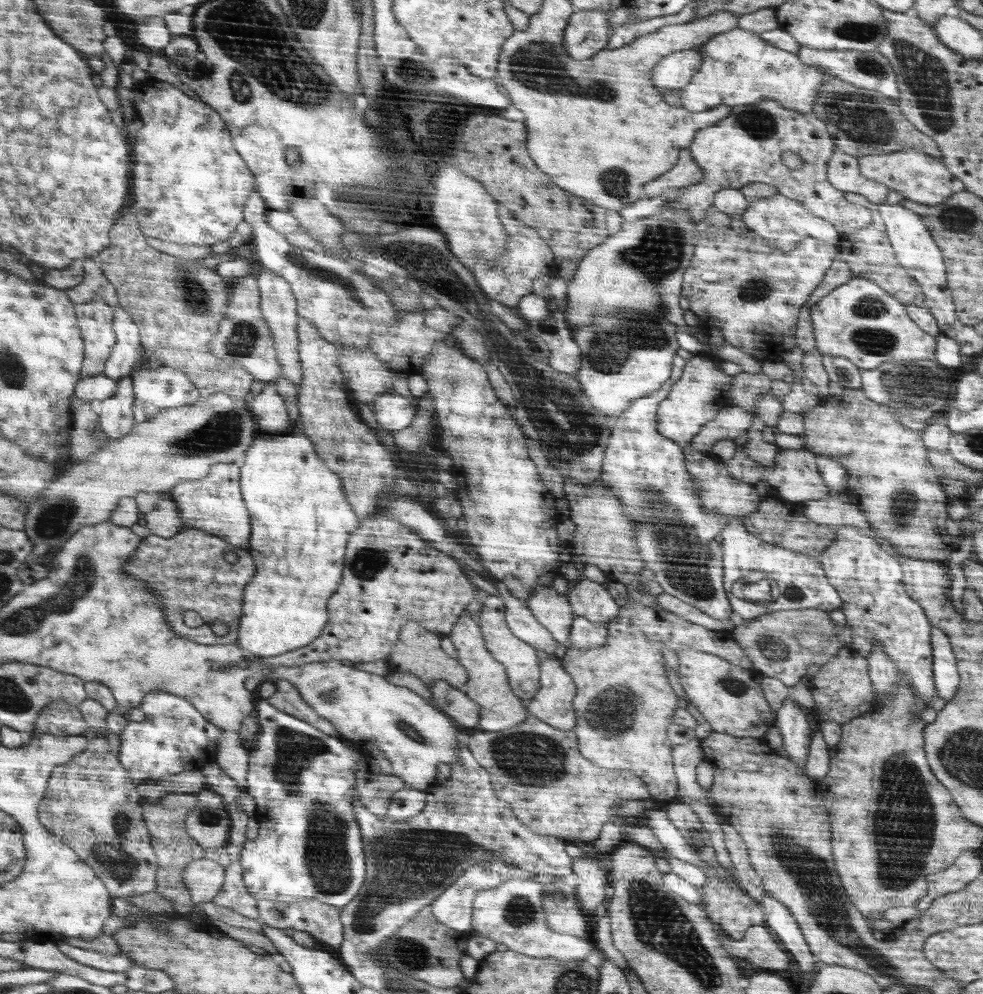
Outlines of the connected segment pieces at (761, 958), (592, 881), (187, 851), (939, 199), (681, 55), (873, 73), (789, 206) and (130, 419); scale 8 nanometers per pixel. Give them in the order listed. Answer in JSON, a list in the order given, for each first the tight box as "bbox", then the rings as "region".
[{"bbox":[720,925,792,970],"region":[[[752,925],[746,936],[733,939],[720,935],[720,942],[728,946],[728,952],[736,954],[741,960],[750,960],[750,964],[766,970],[784,970],[792,957],[774,934],[764,925]]]},{"bbox":[573,855,606,916],"region":[[[592,855],[576,857],[573,862],[573,871],[578,878],[578,885],[575,886],[577,901],[586,916],[596,914],[596,906],[605,899],[606,871]]]},{"bbox":[144,794,204,914],"region":[[[169,794],[159,801],[144,800],[144,816],[151,830],[155,851],[159,855],[161,867],[159,870],[159,889],[158,894],[171,900],[180,914],[189,914],[193,910],[193,900],[191,892],[183,881],[185,868],[193,861],[204,858],[204,848],[197,843],[195,839],[187,833],[186,818],[196,805],[199,804],[199,798],[195,794]]]},{"bbox":[858,149,967,204],"region":[[[914,149],[888,154],[866,155],[858,158],[860,172],[869,179],[888,185],[889,190],[903,194],[906,199],[927,204],[943,204],[953,194],[967,190],[964,182],[947,169],[947,166],[932,155]]]},{"bbox":[654,46,702,94],"region":[[[699,46],[673,52],[655,67],[654,83],[663,94],[667,90],[681,91],[698,72],[702,64]]]},{"bbox":[796,45,899,104],"region":[[[802,45],[796,55],[801,58],[802,62],[808,64],[808,66],[816,66],[818,70],[822,70],[828,77],[844,80],[860,88],[875,90],[891,98],[896,104],[899,102],[899,90],[895,71],[892,69],[888,59],[877,50],[871,50],[870,52],[864,52],[863,50],[824,50],[808,48]]]},{"bbox":[741,193,842,251],"region":[[[778,193],[776,196],[764,197],[749,203],[748,208],[741,214],[750,232],[760,234],[769,245],[783,251],[795,249],[800,241],[812,237],[838,244],[842,234],[829,220],[820,218],[812,210],[808,210],[803,203]]]},{"bbox":[98,376,137,440],"region":[[[132,376],[119,381],[119,389],[114,398],[103,401],[98,406],[101,413],[101,428],[112,440],[126,438],[135,431],[135,402],[137,394]]]}]

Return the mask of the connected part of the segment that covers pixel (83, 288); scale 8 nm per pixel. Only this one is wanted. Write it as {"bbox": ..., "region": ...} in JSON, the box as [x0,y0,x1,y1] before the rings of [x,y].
{"bbox":[68,257,121,308],"region":[[[90,257],[84,262],[86,276],[84,283],[74,289],[68,289],[71,299],[77,304],[86,304],[97,298],[105,298],[105,301],[116,308],[121,307],[119,291],[115,285],[110,283],[110,279],[105,274],[102,266],[96,259]]]}

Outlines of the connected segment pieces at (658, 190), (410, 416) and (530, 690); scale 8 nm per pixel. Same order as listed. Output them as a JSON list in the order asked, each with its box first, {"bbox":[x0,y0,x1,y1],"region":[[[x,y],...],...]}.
[{"bbox":[643,149,703,197],"region":[[[684,149],[679,152],[678,162],[662,177],[646,184],[643,197],[661,196],[672,188],[681,188],[697,183],[703,177],[703,170],[699,167],[690,151]]]},{"bbox":[373,393,418,434],"region":[[[383,393],[379,394],[379,398],[375,400],[373,413],[378,424],[394,434],[413,424],[418,410],[417,404],[414,406],[398,393]]]},{"bbox":[477,595,541,701],"region":[[[489,595],[483,600],[482,608],[479,610],[477,618],[480,618],[480,630],[484,633],[487,649],[499,660],[506,668],[508,678],[510,678],[511,689],[514,693],[530,701],[538,693],[538,676],[541,676],[541,664],[536,656],[536,649],[527,642],[516,638],[512,631],[504,622],[504,604],[500,597]]]}]

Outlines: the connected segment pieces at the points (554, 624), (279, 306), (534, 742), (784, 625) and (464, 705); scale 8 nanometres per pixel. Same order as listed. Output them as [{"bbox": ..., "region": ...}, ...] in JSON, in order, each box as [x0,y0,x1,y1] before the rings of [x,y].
[{"bbox":[528,584,575,643],"region":[[[541,584],[530,592],[528,609],[537,622],[550,632],[556,642],[567,643],[575,616],[570,601],[553,585]]]},{"bbox":[255,268,303,388],"region":[[[260,268],[255,275],[258,278],[258,286],[262,298],[260,307],[262,307],[265,321],[271,327],[271,334],[275,340],[275,349],[277,350],[277,359],[283,366],[282,377],[291,380],[300,388],[299,384],[303,380],[303,373],[302,363],[299,361],[299,315],[295,294],[291,290],[291,286],[288,286],[287,280],[270,269]]]},{"bbox":[467,716,650,843],"region":[[[534,716],[511,729],[498,732],[476,732],[469,737],[467,747],[476,754],[480,767],[488,766],[492,786],[500,799],[508,803],[514,813],[533,831],[554,835],[566,843],[576,839],[588,842],[598,838],[604,823],[617,818],[612,807],[620,800],[643,799],[650,801],[647,784],[631,770],[604,769],[584,758],[579,750],[579,739],[573,730],[558,730]]]},{"bbox":[732,609,843,686],"region":[[[820,609],[766,613],[750,623],[735,626],[732,633],[751,659],[755,671],[778,678],[788,686],[795,685],[812,664],[820,667],[829,664],[843,646],[830,616]]]},{"bbox":[430,680,481,730],"region":[[[437,680],[430,686],[433,694],[431,704],[444,713],[452,715],[462,726],[472,730],[480,725],[481,706],[465,692],[451,683]]]}]

